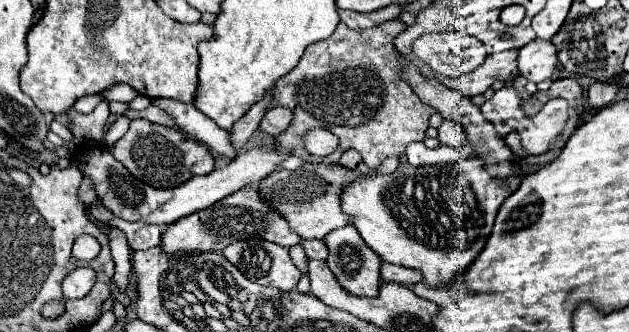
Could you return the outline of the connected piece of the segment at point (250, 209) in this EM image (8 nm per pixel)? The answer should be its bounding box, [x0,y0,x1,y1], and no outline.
[161,187,301,253]

